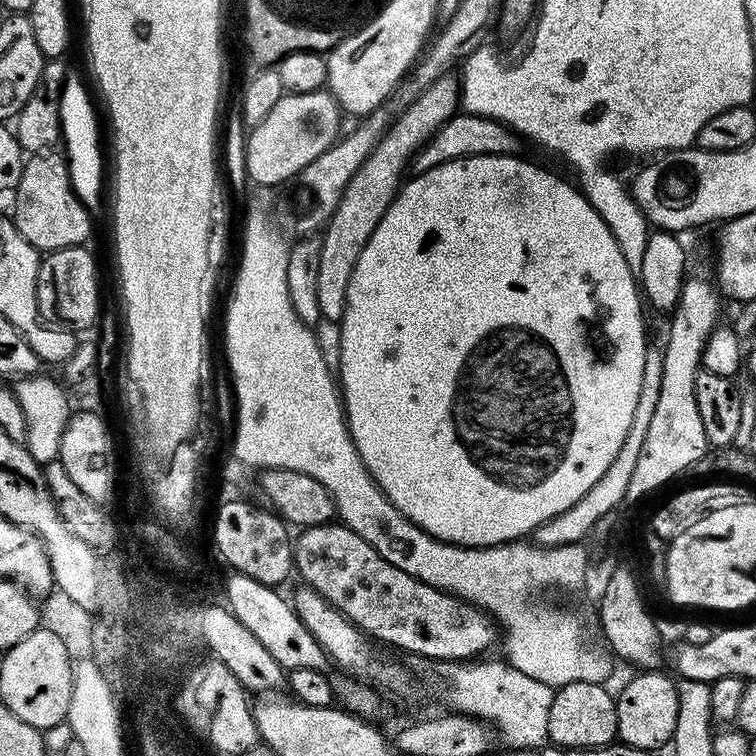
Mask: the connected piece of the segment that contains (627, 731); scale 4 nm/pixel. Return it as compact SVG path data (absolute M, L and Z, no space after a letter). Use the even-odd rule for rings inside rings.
M644 670L621 690L615 697L618 714L619 743L632 747L656 750L671 741L678 722L680 699L676 693L676 684L671 675L663 676L660 670Z

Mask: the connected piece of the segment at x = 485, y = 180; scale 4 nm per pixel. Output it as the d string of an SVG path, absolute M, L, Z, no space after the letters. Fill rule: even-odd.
M513 154L513 155L510 155L510 156L467 156L467 157L466 157L466 158L462 158L462 159L461 159L461 160L455 160L455 161L454 161L454 162L446 162L446 163L445 163L445 164L439 164L439 165L438 165L438 166L434 166L434 167L433 167L433 168L431 168L431 169L430 169L430 170L426 170L426 171L425 171L425 172L422 172L422 173L419 173L419 174L416 174L416 175L413 175L413 177L414 177L414 178L413 178L413 180L412 180L412 181L410 181L410 180L411 180L411 179L409 179L409 180L408 180L408 181L407 181L407 183L405 183L405 184L404 184L404 185L403 185L403 187L401 187L401 189L400 189L400 191L399 191L399 192L397 192L397 193L396 193L396 197L395 197L395 198L394 198L394 199L393 199L393 200L392 200L392 205L391 205L391 206L390 206L390 207L389 207L389 208L388 208L388 209L387 209L387 210L386 210L386 214L382 214L382 218L381 218L381 219L380 219L380 221L379 221L379 222L378 222L378 226L377 226L377 227L376 227L376 229L375 229L375 230L374 230L374 234L370 234L370 242L366 242L366 246L362 246L362 254L358 254L358 266L354 266L354 274L353 274L353 275L352 275L352 277L351 277L351 278L350 278L350 286L349 286L349 287L348 287L348 289L347 289L347 290L346 290L346 310L345 310L345 311L344 311L344 316L343 316L343 317L342 317L342 319L341 319L341 320L340 320L340 321L338 321L338 323L339 323L339 326L340 326L340 333L341 333L341 334L342 334L342 346L341 346L341 347L340 347L340 367L339 367L339 369L338 369L338 388L339 388L339 391L340 391L340 392L341 392L341 393L342 393L342 407L343 407L343 409L344 409L344 419L345 419L345 420L347 420L347 422L348 422L348 433L350 433L350 434L351 434L351 435L352 435L352 441L353 441L353 442L354 442L354 446L355 446L355 447L356 447L356 449L357 449L357 450L358 450L358 454L359 454L359 455L360 455L360 457L361 457L361 458L362 458L362 462L363 462L363 463L364 463L364 464L365 464L365 466L367 466L367 468L368 468L368 472L369 472L369 474L370 474L370 475L371 475L371 476L372 476L372 479L373 479L373 480L375 480L375 482L376 482L376 485L378 485L378 486L379 486L379 488L380 488L380 489L382 489L382 491L383 491L383 492L384 492L384 494L385 494L385 496L387 496L387 497L388 497L388 501L389 501L389 502L390 502L390 503L392 503L392 504L393 504L393 506L395 506L395 508L396 508L396 509L397 509L397 510L399 510L399 511L400 511L400 513L402 513L402 514L403 514L403 515L404 515L404 517L406 517L406 519L407 519L407 520L410 520L410 521L412 521L412 523L413 523L413 524L417 524L417 525L418 525L418 527L420 527L420 529L421 529L421 530L423 530L423 531L424 531L424 532L429 532L429 533L430 533L430 535L431 535L431 536L434 536L434 537L436 537L436 539L438 539L438 540L442 540L442 541L444 541L444 543L445 543L445 544L459 544L459 545L460 545L460 547L462 547L462 548L490 548L490 547L492 547L492 545L493 545L493 544L506 544L506 543L509 543L509 542L516 542L516 541L519 541L519 540L520 540L520 539L521 539L521 538L524 538L524 537L527 537L527 536L524 536L524 535L526 535L526 534L527 534L527 532L528 532L528 535L529 535L529 534L532 534L532 533L535 533L535 531L536 531L536 527L538 527L538 526L539 526L539 525L540 525L540 524L545 524L545 523L546 523L546 521L548 521L548 520L552 520L552 519L554 519L554 518L555 518L555 516L561 516L561 514L563 514L563 512L565 512L565 510L566 510L566 509L567 509L567 508L572 508L572 507L574 507L574 506L575 506L575 505L576 505L576 504L579 504L579 503L580 503L580 499L581 499L581 498L583 498L583 497L584 497L584 496L585 496L585 494L586 494L586 493L588 493L588 491L589 491L589 490L590 490L590 486L594 486L594 482L598 482L598 478L602 478L602 474L606 474L606 470L607 470L607 467L608 467L608 466L610 466L610 464L611 464L611 462L612 462L612 461L614 461L614 458L615 458L615 457L616 457L616 455L617 455L617 454L618 454L618 450L620 450L620 449L622 449L622 444L623 444L623 442L624 442L624 439L625 439L625 438L626 438L626 434L627 434L627 431L628 431L628 430L630 430L630 426L631 426L631 423L632 423L632 421L633 421L633 419L634 419L634 410L635 410L635 406L636 406L636 405L637 405L637 403L638 403L638 394L639 394L639 391L640 391L640 389L641 389L641 383L642 383L642 372L643 372L643 367L644 367L644 365L645 365L645 361L646 361L646 352L647 352L647 350L648 350L648 348L649 348L649 347L650 347L650 341L648 341L648 340L647 340L647 338L646 338L646 337L644 337L644 316L643 316L643 314L642 314L642 313L640 313L640 302L641 302L641 304L642 304L642 292L641 292L641 290L640 290L640 288L639 288L639 287L638 287L638 280L637 280L637 277L636 277L636 276L635 276L635 275L633 275L633 274L632 274L632 272L631 272L631 270L630 270L630 266L629 266L629 265L628 265L628 263L627 263L627 262L626 262L626 258L622 258L622 250L618 250L618 242L617 242L617 241L616 241L616 239L615 239L615 238L614 238L614 234L610 234L610 230L609 230L609 229L608 229L608 227L607 227L607 226L606 226L606 222L605 222L605 221L604 221L604 216L603 216L603 215L601 215L601 213L599 213L599 212L596 212L596 211L595 211L595 210L594 210L594 206L593 206L593 205L592 205L592 204L591 204L591 202L589 202L589 201L588 201L588 200L587 200L587 199L586 199L586 198L585 198L585 197L584 197L584 193L583 193L583 192L581 192L581 191L580 191L580 189L579 189L579 187L576 187L576 186L573 186L573 185L572 185L572 188L571 188L571 186L570 186L570 185L568 185L568 184L567 184L567 182L566 182L566 181L564 181L564 180L559 180L559 178L558 178L558 177L556 177L556 176L555 176L555 174L554 174L554 173L552 173L552 172L547 172L547 170L546 170L546 169L544 169L544 168L539 168L539 166L538 166L538 165L536 165L536 164L531 164L531 162L530 162L530 161L528 161L528 160L519 160L519 159L520 159L520 158L521 158L521 157L520 157L520 156L519 156L519 155L516 155L516 154Z

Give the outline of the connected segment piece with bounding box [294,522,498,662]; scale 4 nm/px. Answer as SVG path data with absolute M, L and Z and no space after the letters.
M340 522L305 528L294 540L294 568L304 579L307 587L322 597L331 608L337 610L356 625L365 636L373 641L381 640L384 644L393 644L401 648L404 654L425 656L429 661L454 660L452 662L471 661L479 657L496 640L497 625L479 607L465 602L447 592L390 566L370 542L366 542L354 529Z

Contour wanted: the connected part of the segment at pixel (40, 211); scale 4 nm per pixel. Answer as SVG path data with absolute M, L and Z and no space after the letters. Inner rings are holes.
M59 151L32 154L25 159L22 182L14 193L16 205L10 211L16 229L41 253L57 252L63 248L79 248L87 245L92 232L92 220L88 208L72 188L68 161Z

